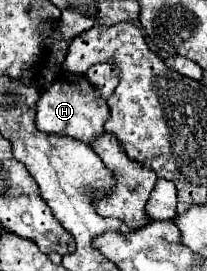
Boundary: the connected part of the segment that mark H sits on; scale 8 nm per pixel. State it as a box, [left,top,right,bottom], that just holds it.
[36,72,110,144]

